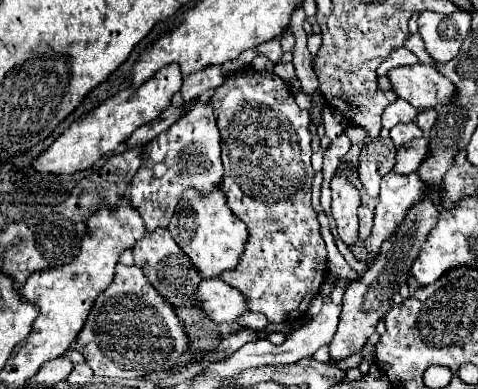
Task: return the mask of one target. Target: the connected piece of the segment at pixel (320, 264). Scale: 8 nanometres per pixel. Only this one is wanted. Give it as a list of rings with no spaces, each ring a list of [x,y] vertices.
[[[253,68],[241,70],[225,78],[225,82],[215,88],[209,104],[213,106],[217,128],[221,134],[223,148],[223,166],[225,176],[221,182],[223,192],[227,194],[231,210],[243,218],[249,230],[245,250],[235,268],[221,272],[229,286],[241,290],[249,300],[251,312],[263,312],[269,322],[285,322],[301,318],[311,298],[317,294],[325,270],[327,270],[327,252],[321,236],[321,226],[317,214],[311,206],[311,134],[309,134],[309,114],[295,104],[293,92],[285,80],[273,72],[255,72]]]

